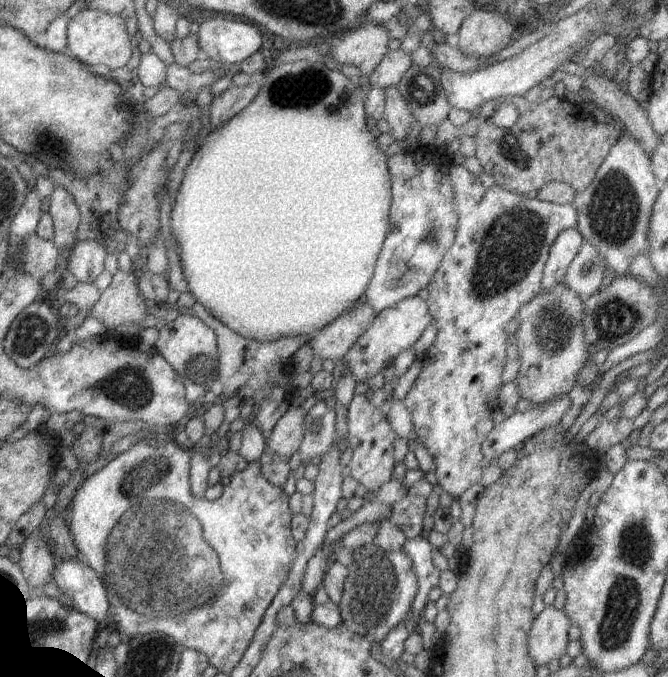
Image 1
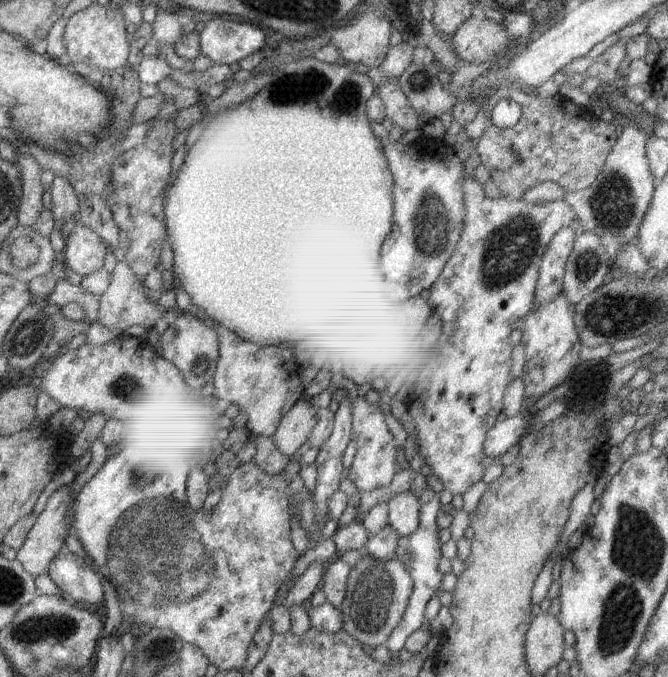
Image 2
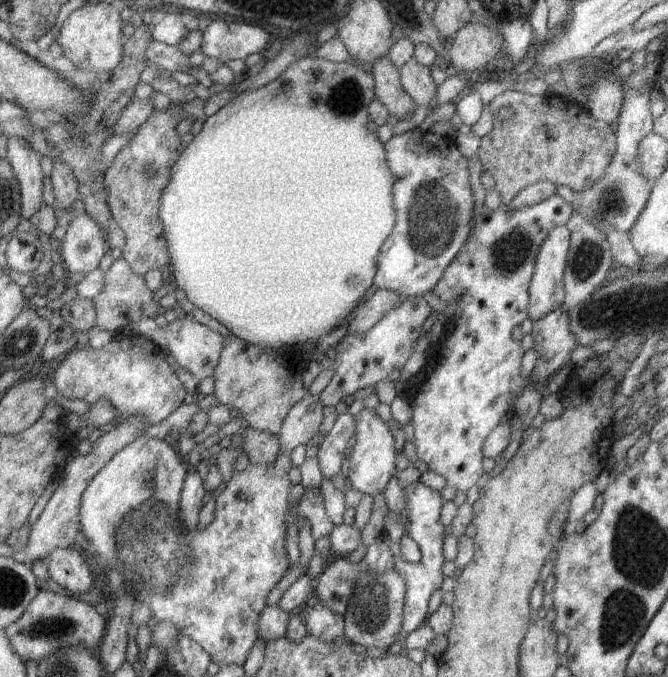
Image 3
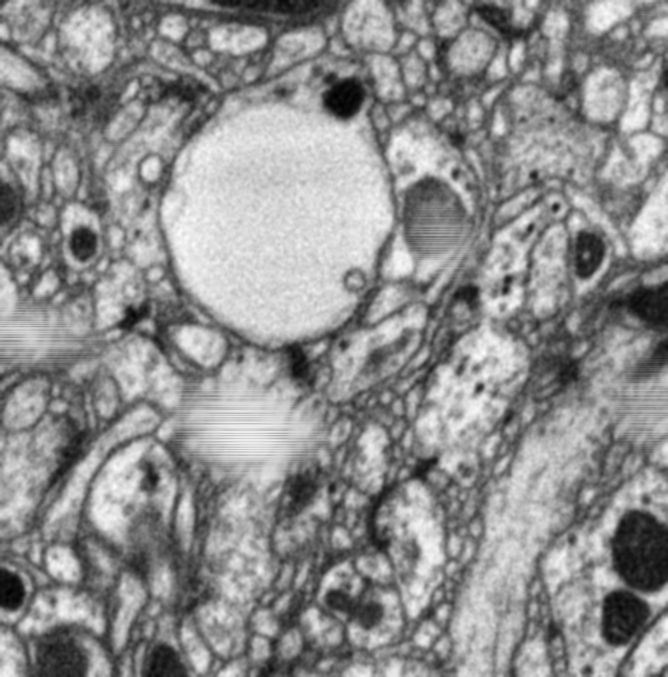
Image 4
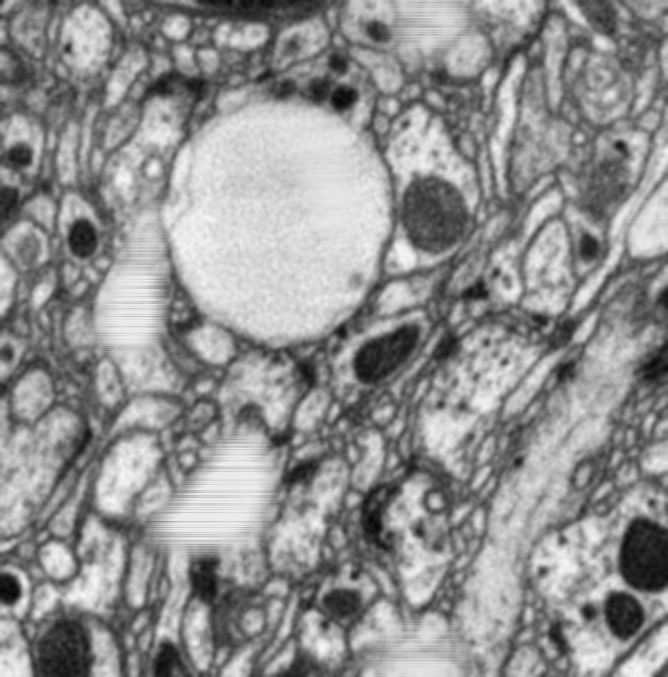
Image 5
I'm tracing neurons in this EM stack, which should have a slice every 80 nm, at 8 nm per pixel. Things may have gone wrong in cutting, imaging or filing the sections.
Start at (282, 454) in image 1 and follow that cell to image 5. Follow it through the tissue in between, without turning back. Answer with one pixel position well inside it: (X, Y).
(311, 411)

